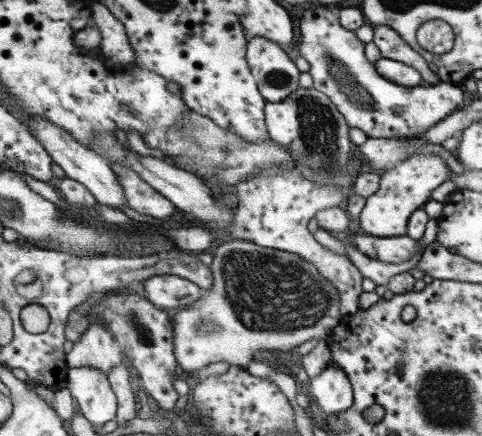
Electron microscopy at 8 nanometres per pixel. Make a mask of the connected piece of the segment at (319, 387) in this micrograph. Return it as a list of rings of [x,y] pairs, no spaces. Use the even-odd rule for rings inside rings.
[[[329,360],[321,373],[308,379],[308,392],[326,415],[337,414],[351,406],[352,388],[349,379],[333,360]]]

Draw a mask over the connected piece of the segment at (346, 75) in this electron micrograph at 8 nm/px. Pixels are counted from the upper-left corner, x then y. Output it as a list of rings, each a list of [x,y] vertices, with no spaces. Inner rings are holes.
[[[308,7],[300,17],[300,34],[302,41],[298,46],[300,56],[309,64],[308,73],[312,80],[312,87],[322,91],[337,109],[351,128],[359,128],[367,138],[412,138],[423,134],[435,126],[442,118],[451,114],[466,103],[459,86],[440,81],[434,85],[417,85],[414,87],[399,86],[381,78],[375,70],[374,64],[368,62],[363,55],[364,44],[358,39],[357,33],[339,26],[337,18],[326,7]]]

